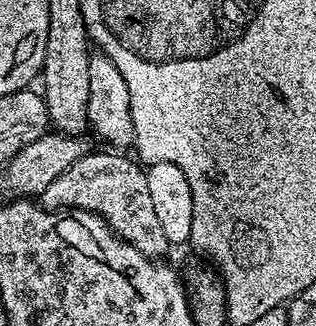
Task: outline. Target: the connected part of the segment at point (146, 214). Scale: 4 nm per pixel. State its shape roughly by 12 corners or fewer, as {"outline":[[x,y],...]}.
{"outline":[[91,152],[44,188],[47,210],[99,214],[155,260],[172,247],[145,169]]}

